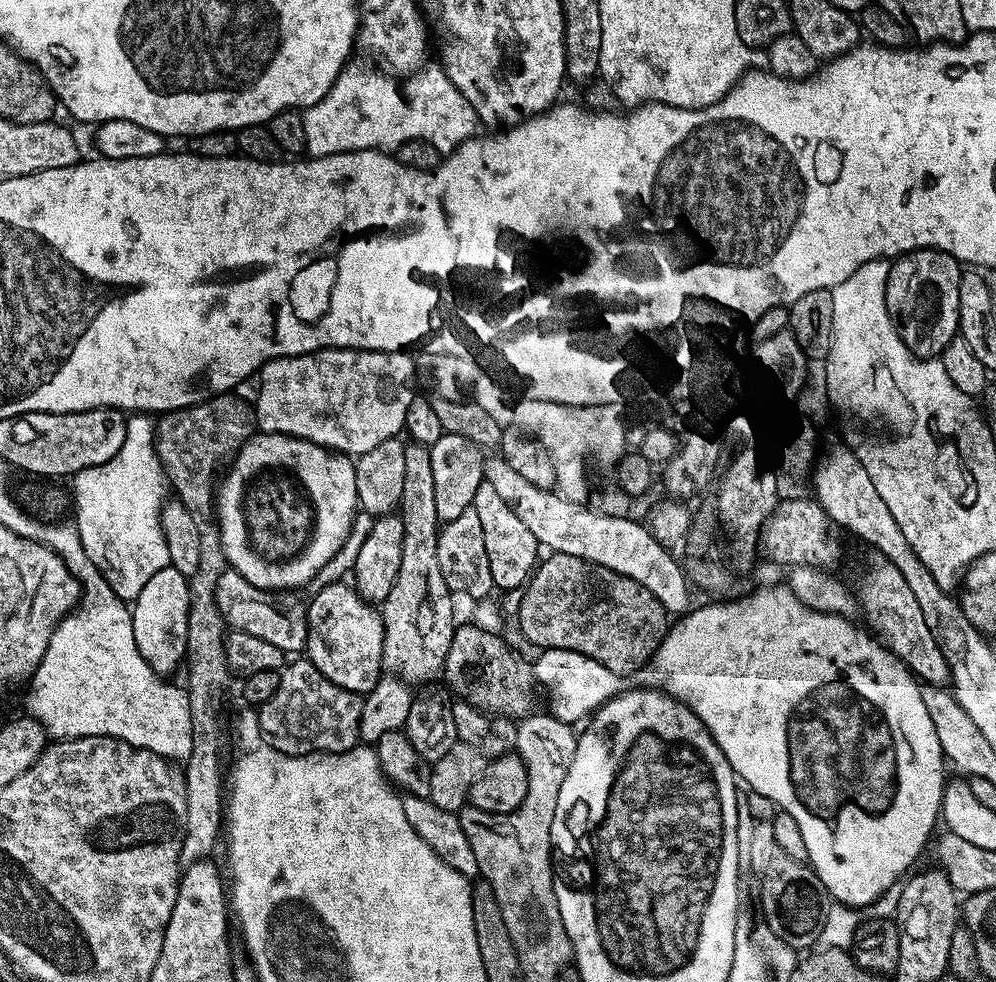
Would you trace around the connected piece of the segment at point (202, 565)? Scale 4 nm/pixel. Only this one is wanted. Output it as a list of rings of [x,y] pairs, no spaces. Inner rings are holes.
[[[235,394],[210,396],[202,404],[193,404],[190,408],[177,408],[175,412],[163,413],[155,421],[154,435],[156,437],[156,453],[160,465],[164,468],[170,488],[175,499],[180,500],[187,513],[193,518],[195,529],[198,530],[199,561],[198,568],[188,582],[189,606],[186,618],[186,669],[188,668],[188,683],[186,689],[189,696],[189,706],[186,715],[191,719],[193,730],[193,745],[186,753],[188,765],[183,765],[184,785],[186,786],[186,818],[184,819],[184,838],[180,851],[180,863],[187,866],[199,860],[209,859],[216,848],[216,839],[221,839],[222,825],[226,820],[226,782],[220,778],[220,739],[224,736],[224,728],[220,725],[220,699],[224,696],[224,687],[230,681],[228,663],[224,653],[224,637],[226,625],[222,614],[216,605],[214,590],[218,586],[218,574],[226,567],[224,553],[220,551],[220,526],[216,518],[217,477],[212,477],[216,464],[227,461],[235,456],[244,441],[254,432],[254,408],[249,401]]]

